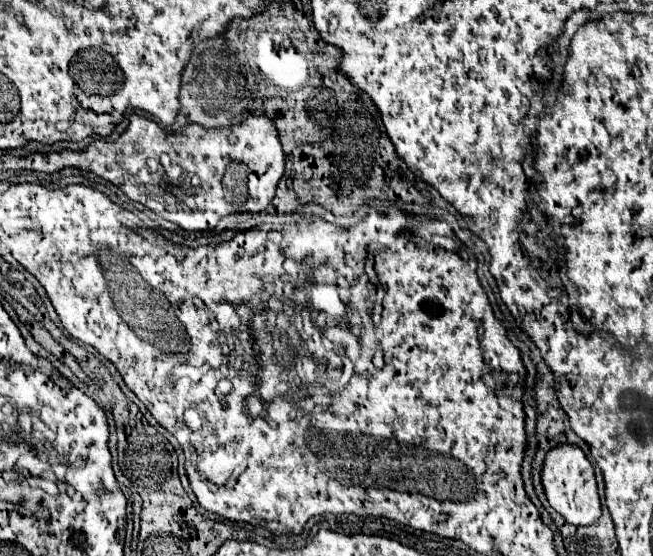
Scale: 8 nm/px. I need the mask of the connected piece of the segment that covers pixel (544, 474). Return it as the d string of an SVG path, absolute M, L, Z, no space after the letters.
M559 445L547 451L541 469L541 483L549 505L571 525L591 525L601 515L593 467L577 445Z

